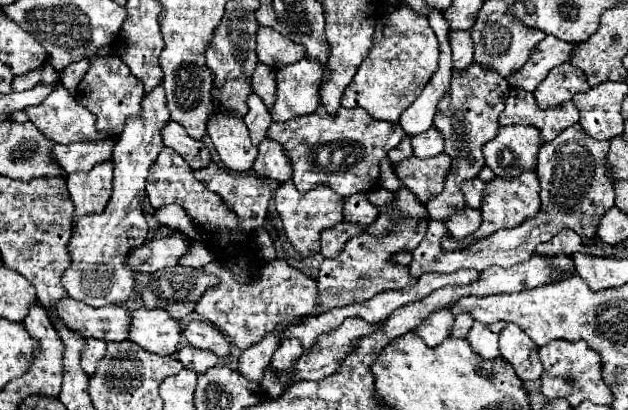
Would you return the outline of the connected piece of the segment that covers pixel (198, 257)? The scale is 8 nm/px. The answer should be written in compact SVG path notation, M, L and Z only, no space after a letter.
M190 241L190 251L180 259L180 263L186 267L204 267L212 259L214 259L214 253L210 253L210 249L204 243Z

